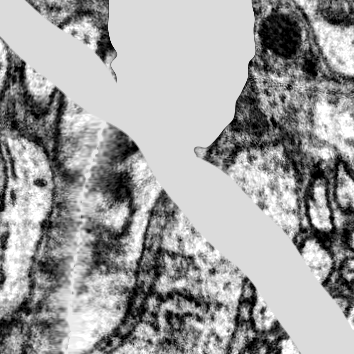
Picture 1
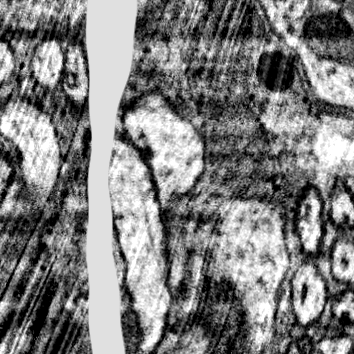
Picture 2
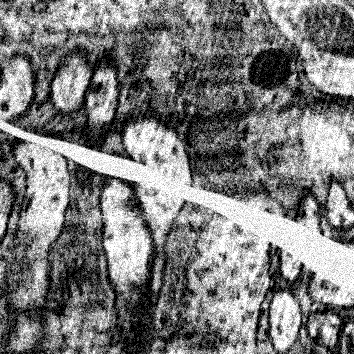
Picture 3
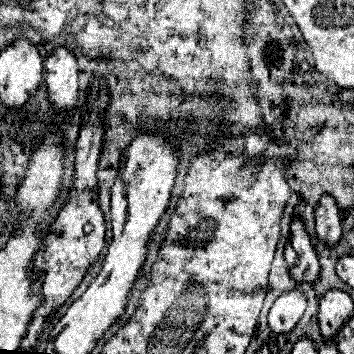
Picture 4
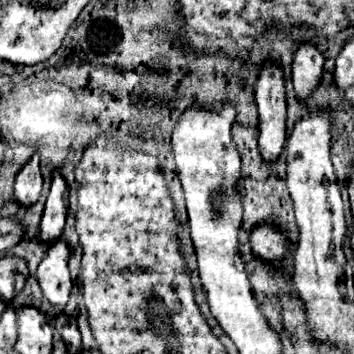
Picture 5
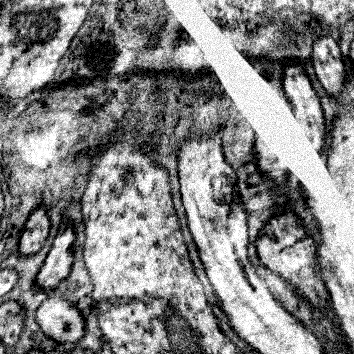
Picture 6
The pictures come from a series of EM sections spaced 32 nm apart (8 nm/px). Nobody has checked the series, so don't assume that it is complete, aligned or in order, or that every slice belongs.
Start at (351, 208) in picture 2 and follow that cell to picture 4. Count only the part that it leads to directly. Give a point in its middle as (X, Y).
(328, 222)

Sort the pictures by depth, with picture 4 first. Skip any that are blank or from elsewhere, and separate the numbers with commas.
4, 6, 5, 1, 3, 2

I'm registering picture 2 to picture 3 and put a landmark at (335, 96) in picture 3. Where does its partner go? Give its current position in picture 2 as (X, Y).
(341, 106)

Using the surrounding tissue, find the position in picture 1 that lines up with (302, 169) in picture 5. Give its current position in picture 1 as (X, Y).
(35, 194)

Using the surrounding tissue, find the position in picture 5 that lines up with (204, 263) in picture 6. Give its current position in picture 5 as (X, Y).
(197, 241)

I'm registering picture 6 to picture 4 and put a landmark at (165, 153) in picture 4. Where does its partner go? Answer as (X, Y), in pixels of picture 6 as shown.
(193, 165)

